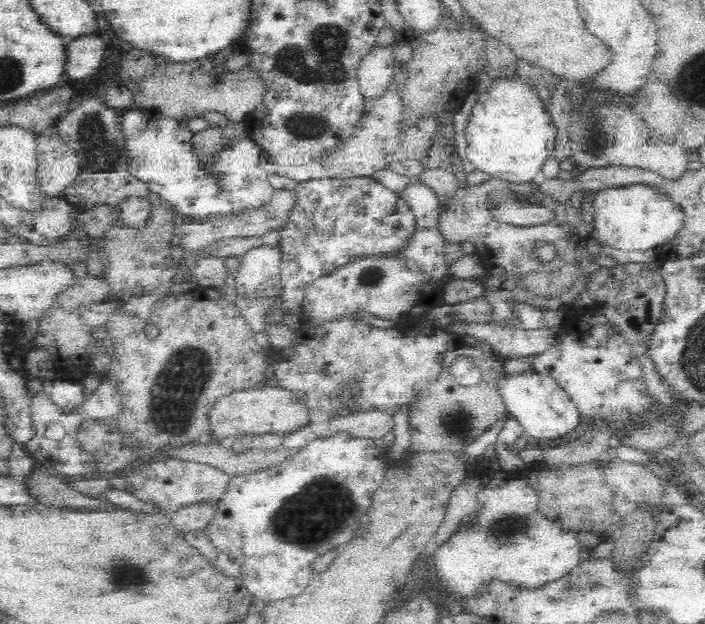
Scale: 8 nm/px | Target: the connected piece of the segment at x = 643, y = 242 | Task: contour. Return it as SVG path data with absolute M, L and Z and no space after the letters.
M642 184L608 187L597 191L592 199L594 236L602 245L614 249L611 257L618 266L655 263L654 249L668 242L683 221L682 209L668 195Z

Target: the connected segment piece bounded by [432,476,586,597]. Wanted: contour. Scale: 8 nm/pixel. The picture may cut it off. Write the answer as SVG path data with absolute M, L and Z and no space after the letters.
M506 478L498 479L494 484L486 487L478 494L477 508L480 510L480 518L474 522L476 526L462 530L452 540L445 540L444 546L436 552L436 558L432 558L432 564L436 566L438 582L436 588L442 593L455 594L473 593L483 582L504 581L508 584L520 586L540 586L547 582L559 579L568 574L580 560L580 551L585 545L579 541L574 531L564 529L560 524L548 520L535 509L537 496L534 489L526 480Z

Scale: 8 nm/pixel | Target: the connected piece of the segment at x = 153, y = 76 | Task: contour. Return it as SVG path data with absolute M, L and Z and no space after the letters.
M132 49L116 68L116 76L132 90L134 103L139 108L147 108L168 117L198 118L205 112L218 112L229 124L244 123L264 102L266 81L252 66L230 70L225 65L218 68L214 61L214 58L210 60L212 66L208 68L207 77L203 77L190 72L190 64L175 64L150 50Z

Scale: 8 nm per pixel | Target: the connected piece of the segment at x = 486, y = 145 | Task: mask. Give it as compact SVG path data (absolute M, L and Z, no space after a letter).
M517 74L512 78L491 79L489 90L477 91L467 119L465 153L469 167L507 181L538 178L544 162L560 150L555 144L558 128L546 106L536 89L535 79Z

